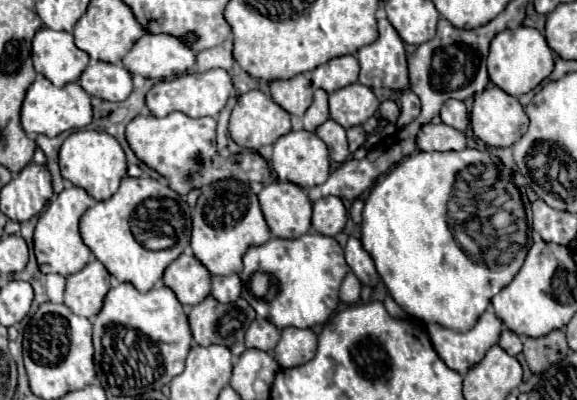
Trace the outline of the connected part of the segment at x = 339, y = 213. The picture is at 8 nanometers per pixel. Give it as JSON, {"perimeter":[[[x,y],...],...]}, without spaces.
{"perimeter":[[[322,197],[314,201],[314,215],[312,215],[312,227],[328,237],[334,237],[344,229],[348,221],[346,207],[340,197]]]}

